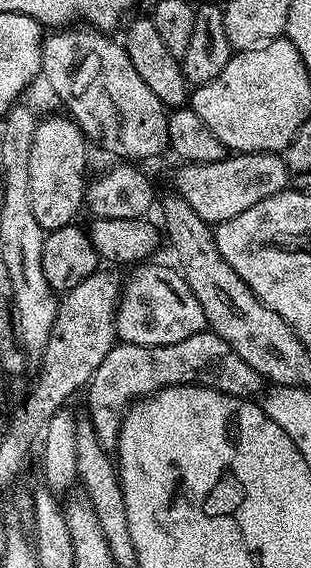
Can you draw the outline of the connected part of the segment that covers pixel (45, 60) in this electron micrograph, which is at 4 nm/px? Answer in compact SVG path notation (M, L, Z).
M69 27L64 31L53 31L46 36L45 46L43 47L43 55L41 56L41 71L43 74L43 81L53 88L53 93L58 97L59 100L65 104L64 112L68 116L72 117L74 121L77 122L77 126L80 127L81 132L85 134L86 138L90 142L93 141L97 145L102 145L109 153L114 153L114 158L117 159L128 159L133 163L145 163L148 157L157 157L161 152L166 152L167 146L169 144L169 136L167 135L167 123L169 122L169 113L167 108L156 97L155 93L151 91L147 84L143 83L143 78L135 71L135 66L131 63L131 59L127 55L124 44L120 40L112 41L112 36L103 35L102 30L95 29L92 27Z

